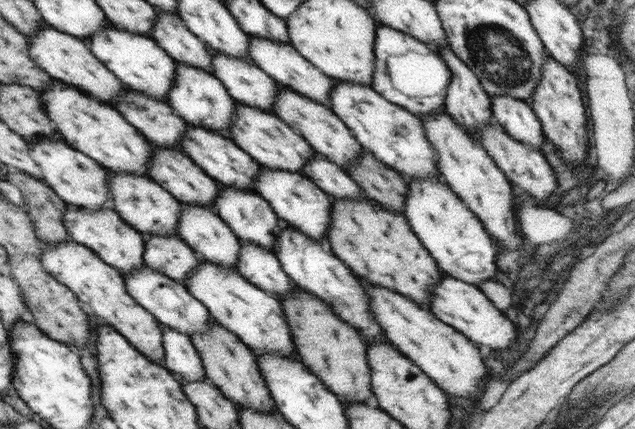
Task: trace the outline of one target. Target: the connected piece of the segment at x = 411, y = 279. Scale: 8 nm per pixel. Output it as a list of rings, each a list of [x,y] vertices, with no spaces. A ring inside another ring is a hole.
[[[367,196],[357,200],[335,200],[332,204],[331,224],[329,224],[329,242],[332,252],[352,270],[359,279],[365,279],[369,284],[382,286],[397,291],[403,296],[429,309],[430,288],[433,288],[443,272],[437,270],[435,260],[422,246],[416,234],[409,226],[408,220],[402,214],[384,209],[378,202]]]

